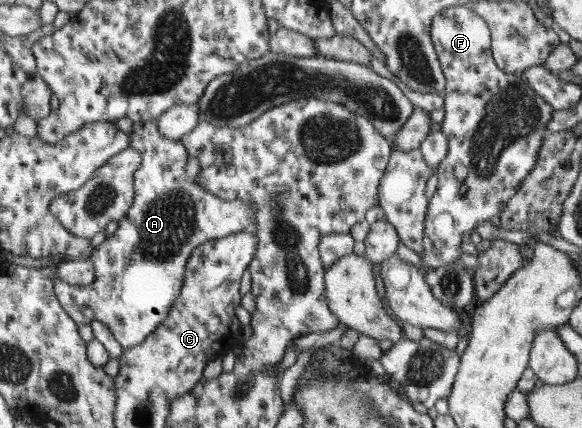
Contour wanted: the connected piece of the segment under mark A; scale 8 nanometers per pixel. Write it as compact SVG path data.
M157 119L134 123L128 136L130 147L136 148L143 157L143 162L135 174L136 199L133 201L133 207L124 219L118 221L117 230L88 256L96 271L94 282L88 284L88 287L56 287L62 308L65 308L78 326L88 326L94 320L100 320L110 328L113 338L122 346L122 352L145 343L150 334L164 322L169 310L181 295L181 288L185 284L186 264L197 247L208 240L224 238L236 232L255 232L257 222L254 220L257 213L249 203L240 200L221 200L186 175L185 168L189 163L188 149L180 139L175 141L161 136Z

